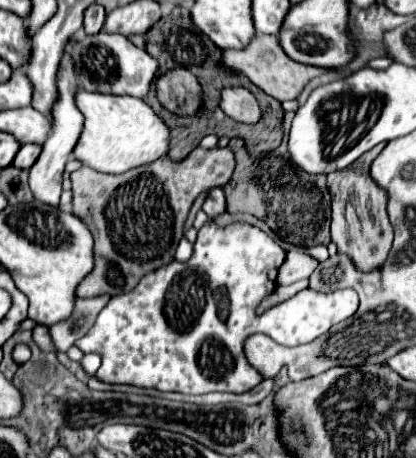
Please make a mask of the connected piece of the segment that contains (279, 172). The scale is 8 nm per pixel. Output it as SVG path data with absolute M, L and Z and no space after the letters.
M231 138L229 140L229 148L235 154L237 160L237 168L233 172L233 178L229 180L229 184L223 186L225 190L225 198L227 198L227 210L229 212L249 212L261 220L267 220L267 226L281 238L287 240L291 244L297 246L317 246L317 244L329 244L329 222L331 222L331 194L325 186L325 176L313 176L303 172L299 166L295 166L289 158L287 152L287 138L283 138L283 142L279 144L279 148L275 148L273 152L261 156L261 158L251 158L243 140L241 138Z

